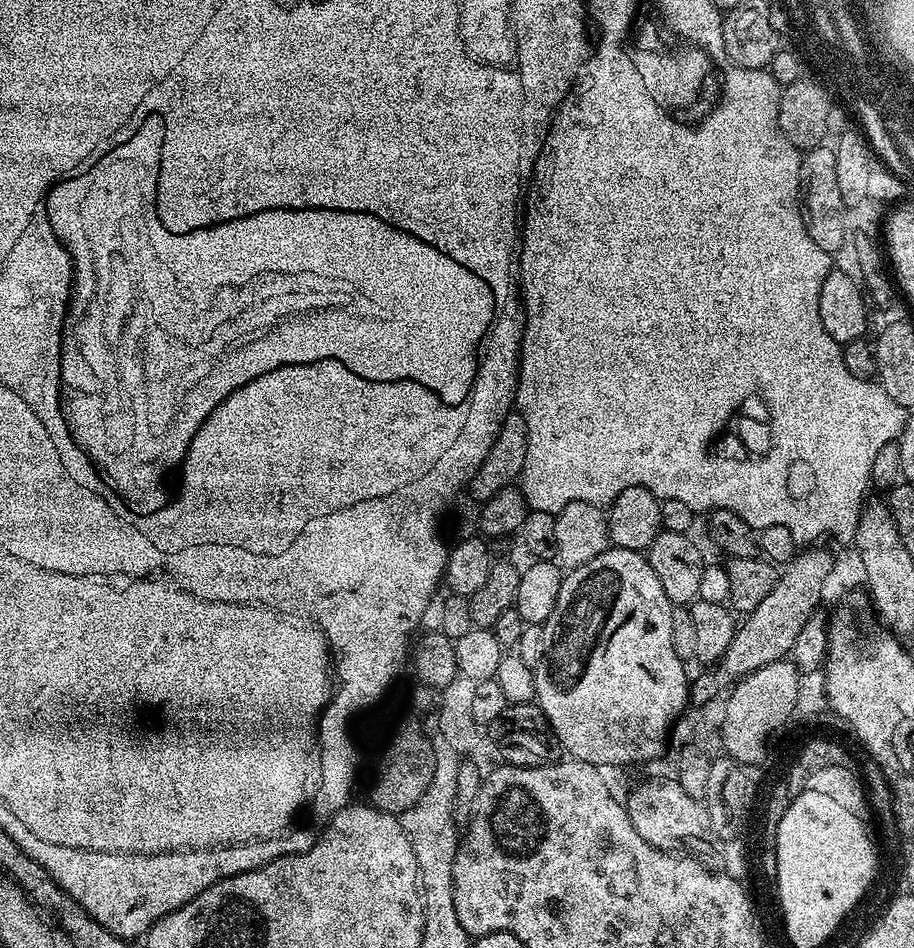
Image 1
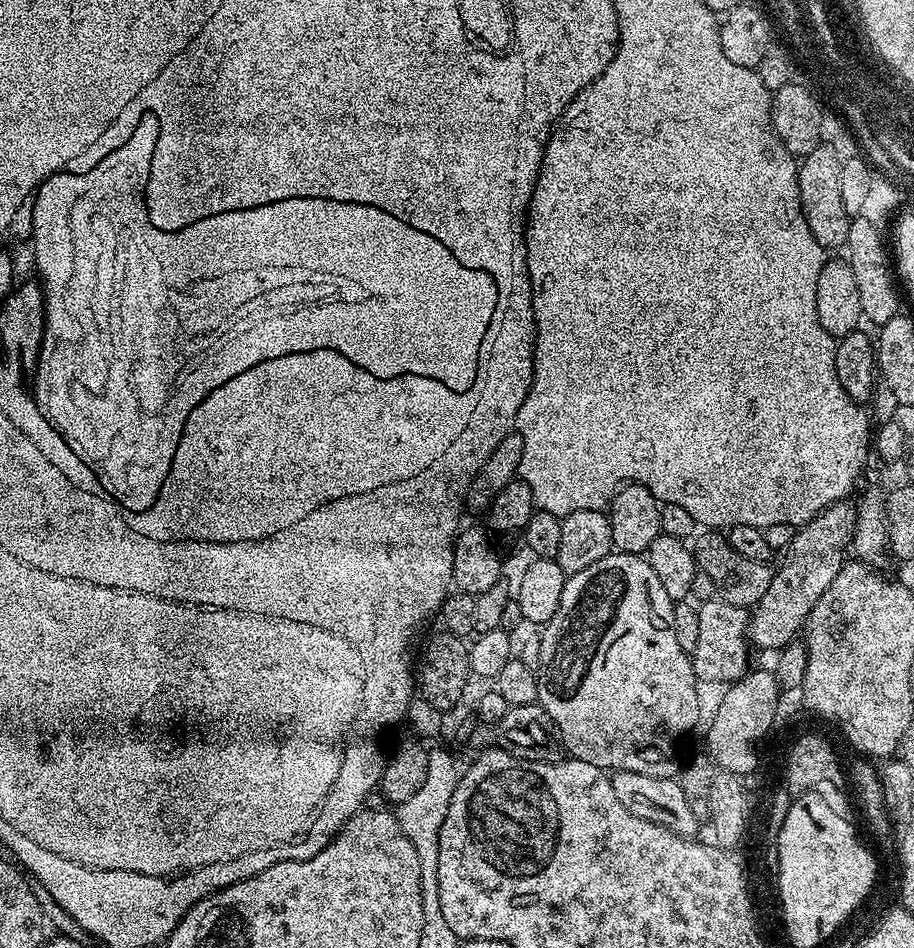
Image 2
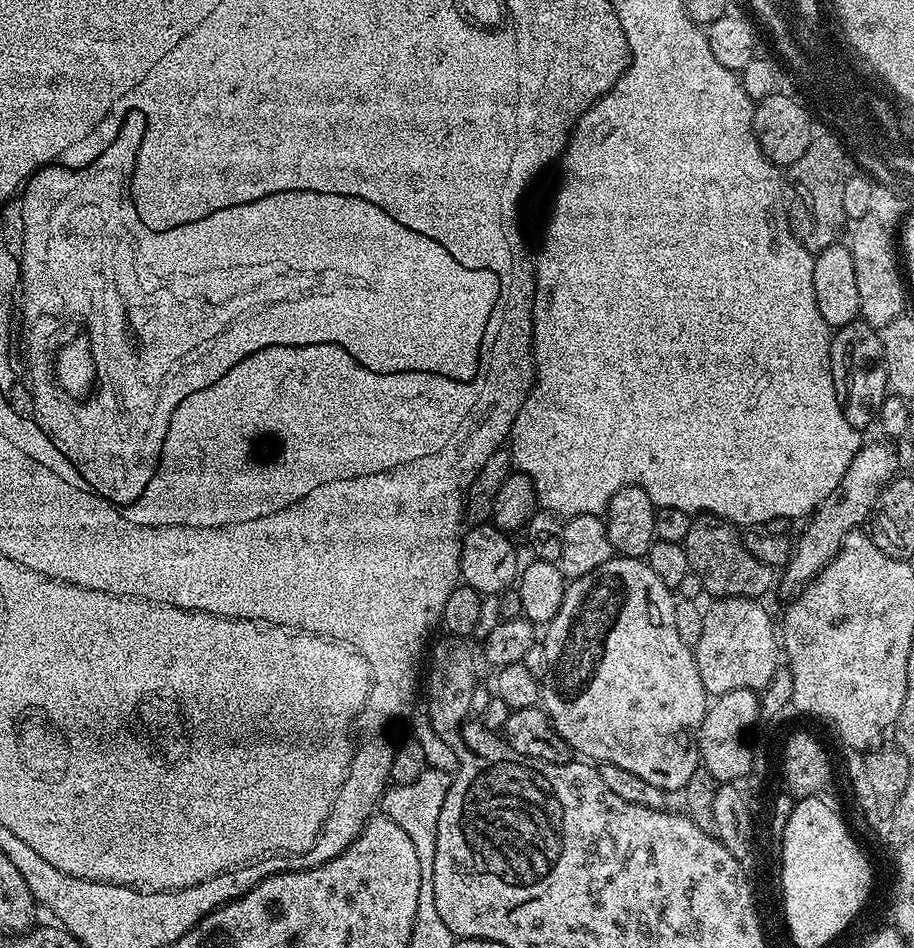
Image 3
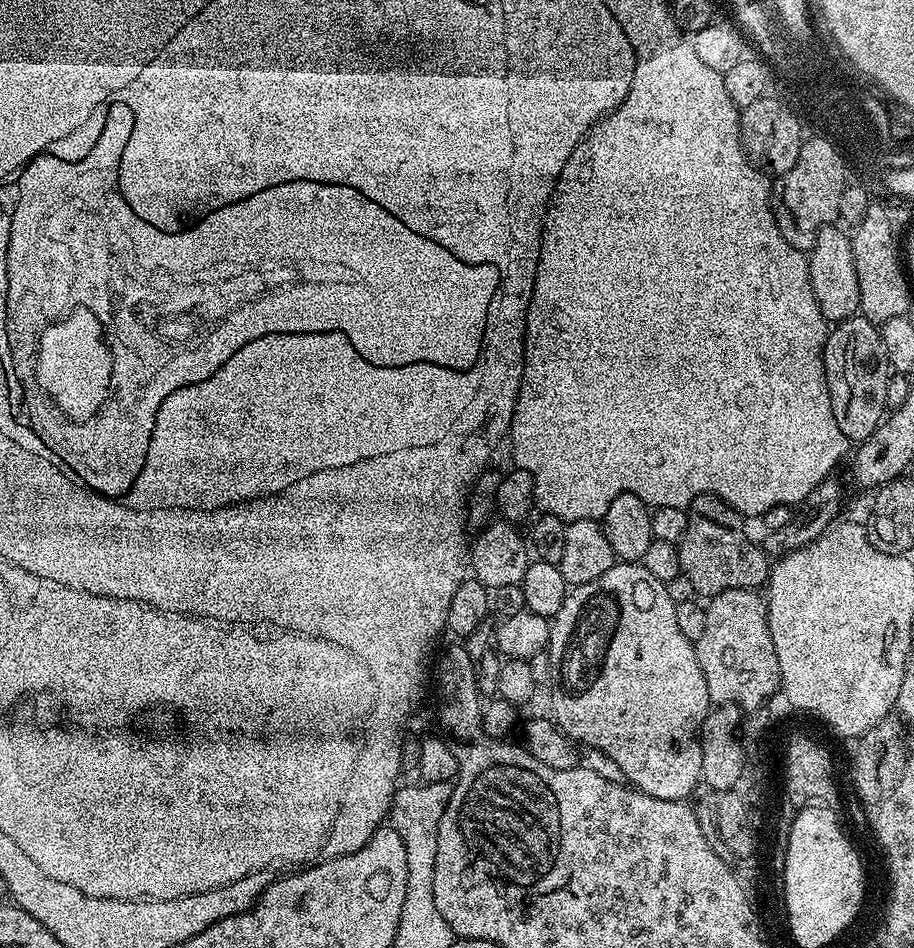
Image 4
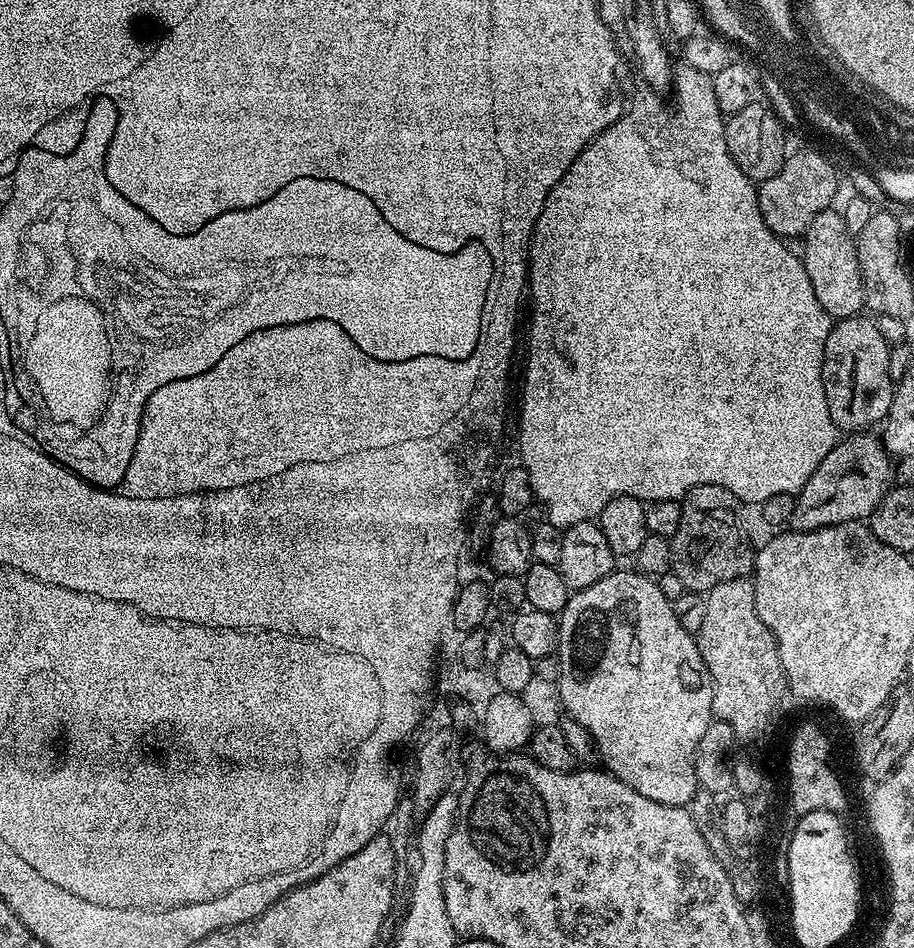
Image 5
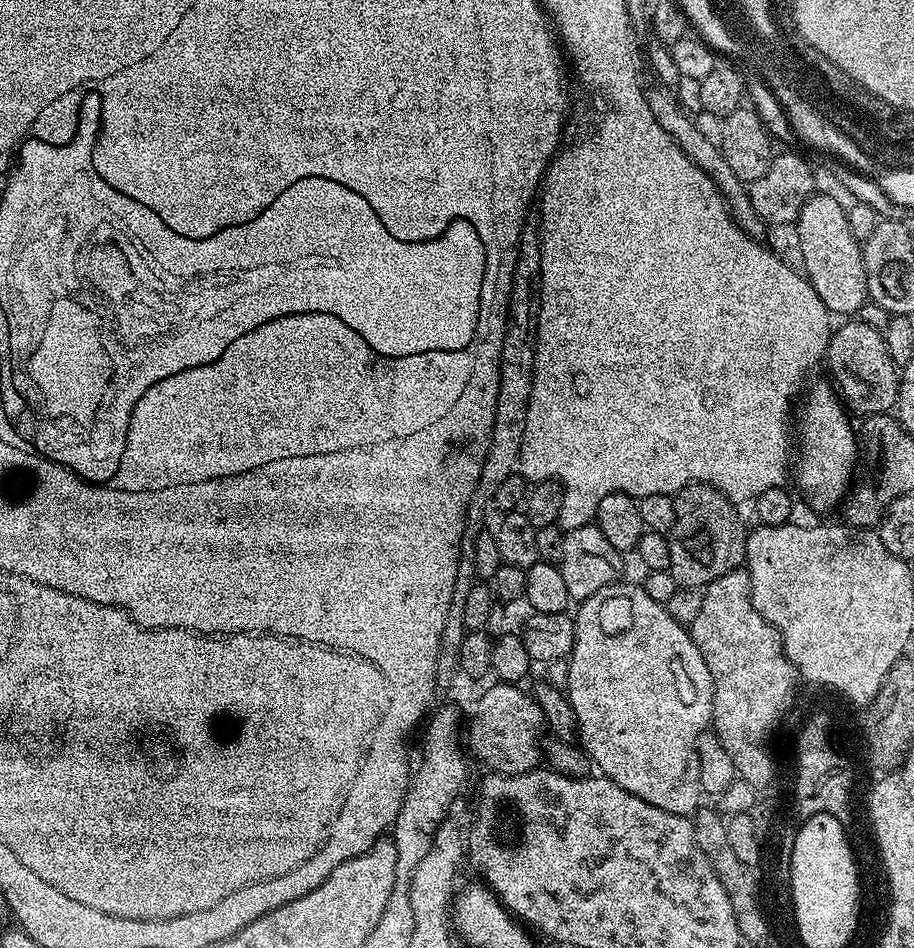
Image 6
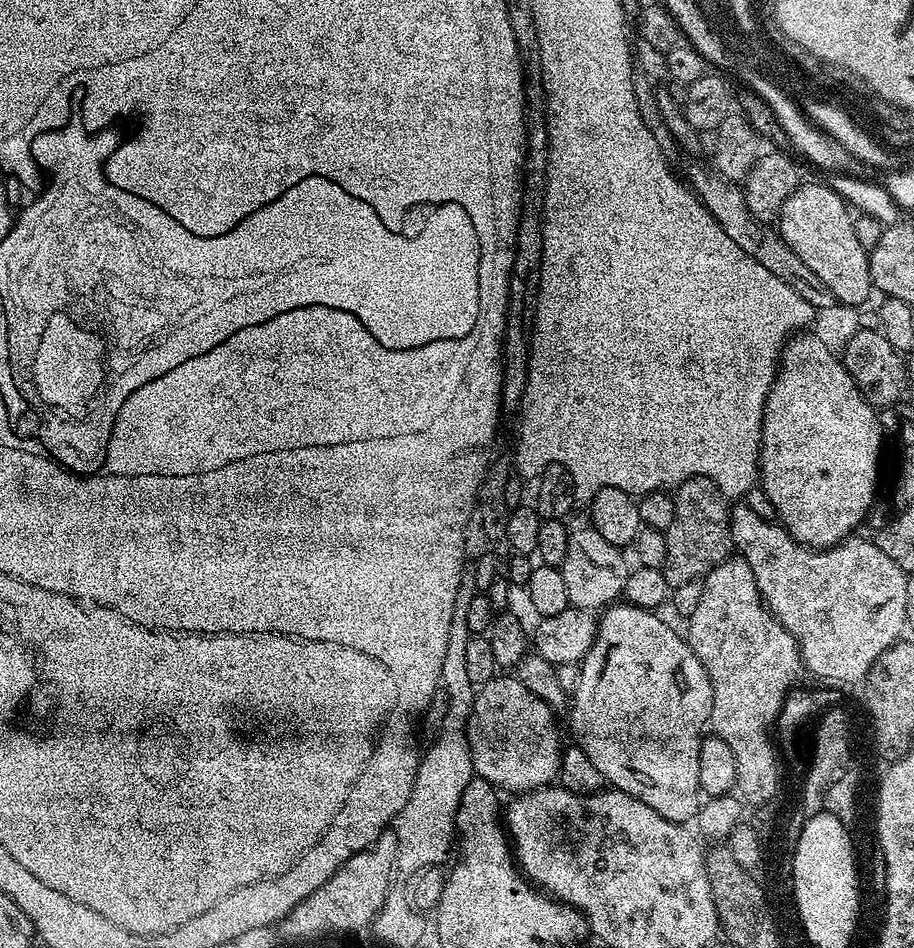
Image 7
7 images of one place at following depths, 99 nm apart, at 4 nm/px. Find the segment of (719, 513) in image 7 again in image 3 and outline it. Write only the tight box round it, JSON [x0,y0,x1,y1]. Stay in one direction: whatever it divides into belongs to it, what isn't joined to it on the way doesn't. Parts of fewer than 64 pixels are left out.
[683,514,774,598]

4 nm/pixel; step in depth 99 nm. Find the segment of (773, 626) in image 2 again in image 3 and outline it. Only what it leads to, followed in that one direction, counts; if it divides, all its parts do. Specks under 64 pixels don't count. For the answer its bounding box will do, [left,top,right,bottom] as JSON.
[778,443,897,598]

